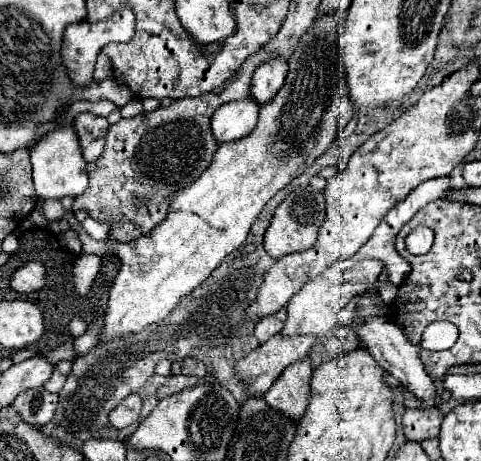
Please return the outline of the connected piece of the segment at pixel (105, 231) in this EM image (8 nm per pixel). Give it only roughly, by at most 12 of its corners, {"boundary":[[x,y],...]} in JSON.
{"boundary":[[85,219],[85,231],[93,239],[107,239],[109,225]]}

